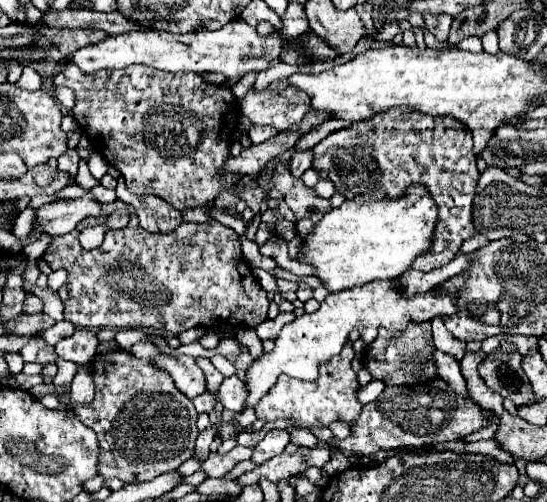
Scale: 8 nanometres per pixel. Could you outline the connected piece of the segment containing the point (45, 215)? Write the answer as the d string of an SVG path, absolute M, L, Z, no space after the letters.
M90 195L82 199L56 199L36 209L34 227L48 235L66 235L70 233L78 221L84 217L98 217L100 203Z

